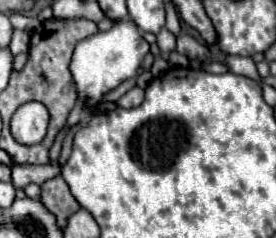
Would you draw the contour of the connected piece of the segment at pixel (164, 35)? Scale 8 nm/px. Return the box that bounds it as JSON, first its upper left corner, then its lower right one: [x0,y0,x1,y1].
[156,27,176,54]

